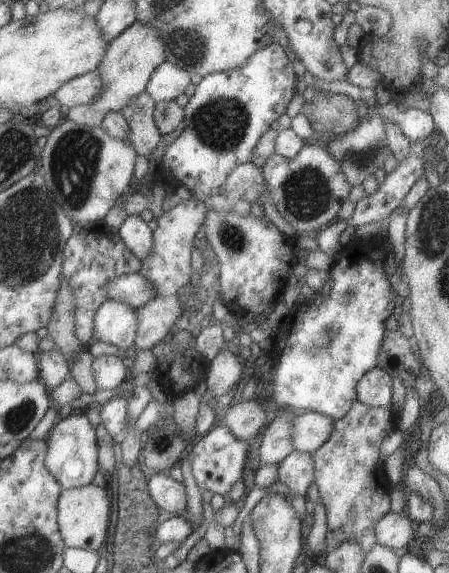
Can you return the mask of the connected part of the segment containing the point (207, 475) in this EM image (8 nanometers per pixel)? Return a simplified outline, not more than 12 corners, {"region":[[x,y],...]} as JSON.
{"region":[[217,423],[194,444],[197,487],[226,495],[241,478],[249,440]]}

